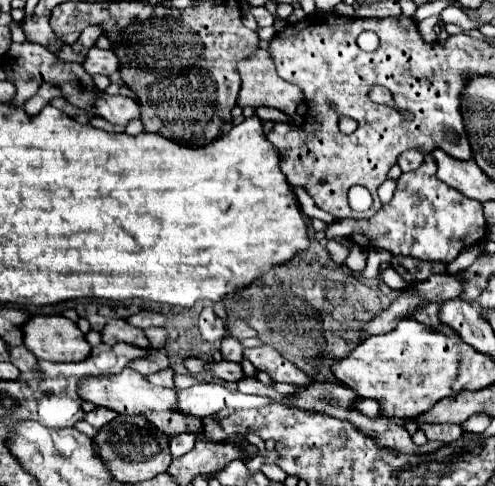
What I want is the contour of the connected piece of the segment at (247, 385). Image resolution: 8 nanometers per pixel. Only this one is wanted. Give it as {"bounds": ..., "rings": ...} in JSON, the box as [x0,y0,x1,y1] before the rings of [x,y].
{"bounds":[239,378,289,400],"rings":[[[243,378],[239,384],[239,390],[241,392],[249,392],[249,394],[257,394],[257,396],[271,396],[271,398],[279,398],[279,400],[283,400],[283,398],[289,398],[289,396],[285,396],[285,394],[279,394],[275,388],[271,388],[271,386],[263,386],[259,380],[255,380],[255,378]]]}

